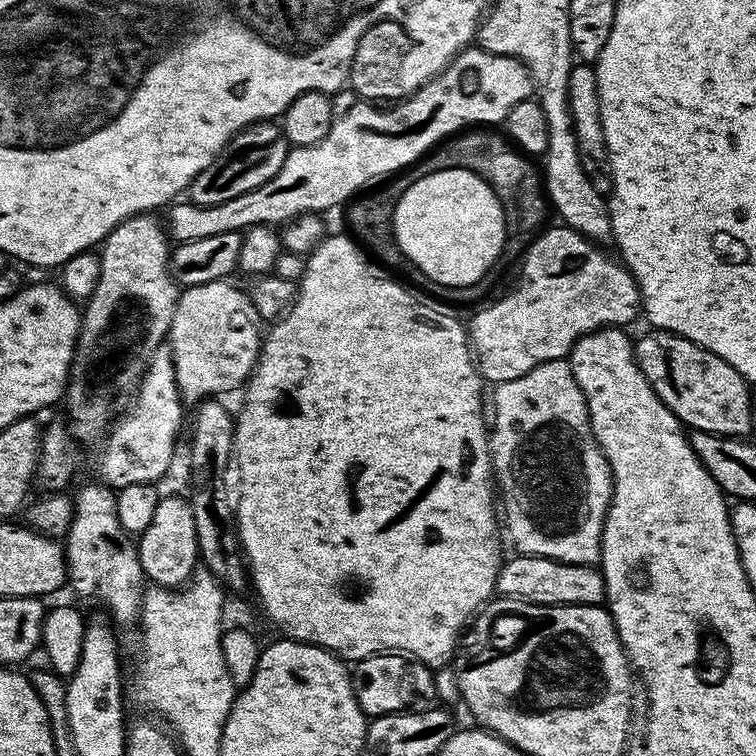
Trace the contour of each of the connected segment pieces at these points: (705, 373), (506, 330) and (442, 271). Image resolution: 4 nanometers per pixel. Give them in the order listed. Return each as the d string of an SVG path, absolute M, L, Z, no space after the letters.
M648 330L641 340L635 341L634 347L646 382L650 382L654 394L658 394L681 425L698 432L712 432L715 436L744 438L749 435L752 428L750 385L734 366L673 332Z
M559 227L541 231L528 245L528 251L522 257L524 269L520 272L520 285L509 296L485 303L476 310L481 312L473 314L472 325L467 325L466 331L476 366L489 385L495 386L514 378L522 378L522 374L534 370L539 364L563 360L571 353L572 347L588 333L597 332L600 328L628 326L636 312L638 316L638 309L641 307L640 291L636 280L623 263L615 255L607 256L600 249L603 247L599 243L588 240L570 227Z
M444 166L441 167L440 171L432 172L428 176L424 176L420 180L416 180L413 184L410 185L407 190L402 194L402 198L398 202L398 206L394 210L394 230L396 232L396 241L398 246L404 252L404 257L408 259L409 265L414 269L417 268L424 276L429 276L429 281L432 284L440 284L443 288L465 288L471 284L476 284L478 281L485 279L489 275L488 271L492 268L492 263L495 262L499 256L502 256L502 253L506 248L506 233L504 230L504 211L502 206L498 202L498 198L494 194L494 190L488 183L482 179L478 174L474 174L470 170L465 168L458 168L455 166Z

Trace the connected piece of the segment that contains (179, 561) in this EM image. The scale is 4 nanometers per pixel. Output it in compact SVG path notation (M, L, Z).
M183 495L158 500L154 518L138 536L138 551L144 575L153 585L176 590L192 579L200 552L192 507Z

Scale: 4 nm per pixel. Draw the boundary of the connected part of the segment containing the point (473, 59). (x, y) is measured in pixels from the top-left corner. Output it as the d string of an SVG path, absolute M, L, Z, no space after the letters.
M479 46L465 47L430 83L422 85L414 95L393 103L391 106L377 106L375 103L357 98L351 91L341 90L334 96L330 134L326 134L322 142L309 148L293 147L289 151L286 162L282 162L282 170L278 170L278 174L274 174L270 182L246 194L238 194L230 198L230 202L221 204L173 203L167 209L169 212L168 220L166 216L166 231L173 241L185 244L198 238L211 238L213 234L243 233L259 224L280 226L285 222L295 220L298 216L324 214L327 208L332 208L335 204L342 203L343 205L351 201L361 189L368 186L363 186L363 184L368 184L371 180L378 179L379 176L391 177L415 164L445 138L469 126L499 125L508 117L510 110L518 106L518 102L529 99L533 92L532 76L528 73L528 67L525 64L512 56L487 52Z

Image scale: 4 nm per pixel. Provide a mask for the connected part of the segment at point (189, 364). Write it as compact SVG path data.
M215 280L184 288L175 307L169 332L168 347L171 350L175 382L185 403L197 404L205 399L220 398L247 383L262 351L261 318L249 295L232 285L231 281Z

